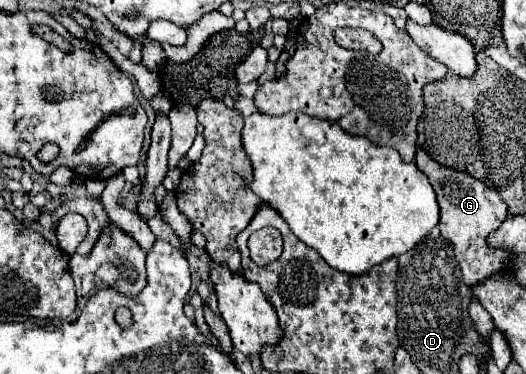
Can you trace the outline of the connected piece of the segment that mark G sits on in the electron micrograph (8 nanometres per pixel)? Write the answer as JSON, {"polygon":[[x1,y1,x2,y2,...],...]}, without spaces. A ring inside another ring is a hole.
{"polygon":[[417,148,415,164,421,172,425,172,429,176,431,186,435,188,437,202,441,206,441,220,439,220,441,236,453,242,455,256,459,260,459,268,463,272,465,284,473,286,473,284,489,278,491,274,505,270,507,262,509,262,509,252,491,250,485,242,487,234,497,230,501,226,501,222,507,218,507,206,501,200,501,196,495,190,491,190,489,186,485,186,483,182,477,182,473,176,461,174,447,166,441,166,429,154,425,154,423,148]]}

